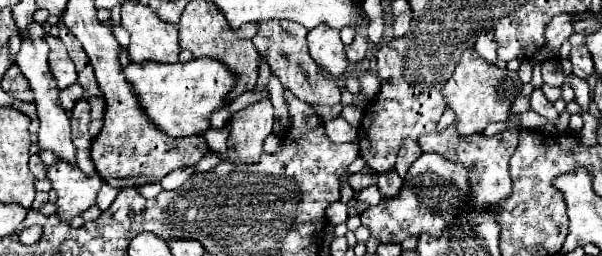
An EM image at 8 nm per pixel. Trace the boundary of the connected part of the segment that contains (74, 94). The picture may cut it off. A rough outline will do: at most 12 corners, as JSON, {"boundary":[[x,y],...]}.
{"boundary":[[78,82],[60,92],[64,110],[72,110],[80,100],[82,86]]}

